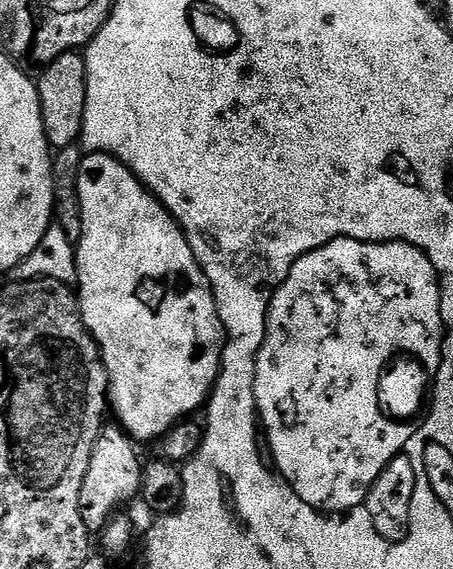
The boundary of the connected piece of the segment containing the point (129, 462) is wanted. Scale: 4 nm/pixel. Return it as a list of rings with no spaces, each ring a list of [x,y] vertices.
[[[112,422],[101,427],[100,437],[94,442],[94,454],[90,454],[90,470],[86,470],[86,478],[82,478],[82,494],[78,497],[78,510],[82,510],[82,522],[86,522],[89,533],[96,534],[107,526],[108,521],[121,511],[123,504],[141,495],[144,486],[144,464],[136,453],[137,441],[133,440],[119,423]]]

